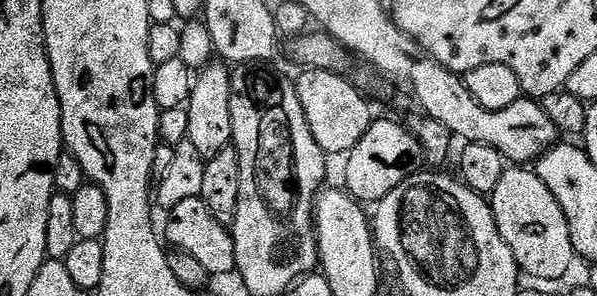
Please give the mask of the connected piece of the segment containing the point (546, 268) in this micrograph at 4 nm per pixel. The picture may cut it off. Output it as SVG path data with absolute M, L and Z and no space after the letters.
M525 166L510 167L495 186L491 203L499 234L511 246L511 254L515 254L517 267L524 275L526 272L533 280L561 280L572 270L575 253L567 218L536 171Z

